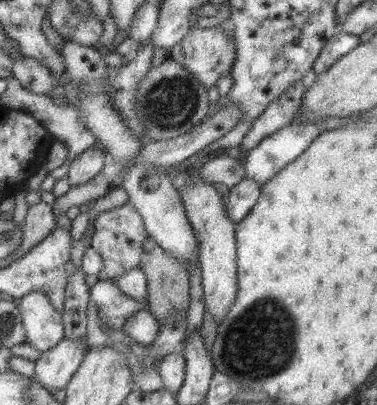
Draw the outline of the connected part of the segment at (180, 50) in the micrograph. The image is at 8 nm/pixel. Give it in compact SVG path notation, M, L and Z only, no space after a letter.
M192 26L188 33L167 51L167 59L178 63L189 71L205 88L215 85L216 79L232 69L232 63L236 59L236 44L233 36L226 37L219 26L208 28Z

